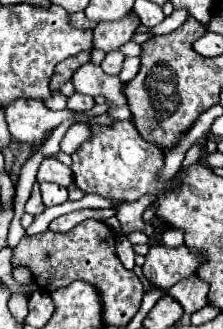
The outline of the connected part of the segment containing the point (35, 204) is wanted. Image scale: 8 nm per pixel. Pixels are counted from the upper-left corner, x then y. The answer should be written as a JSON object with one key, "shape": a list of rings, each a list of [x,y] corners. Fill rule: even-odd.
{"shape":[[[35,181],[31,191],[31,196],[25,204],[25,212],[36,216],[42,213],[44,209],[45,206],[42,202],[41,193],[39,190],[39,183],[38,181]]]}

